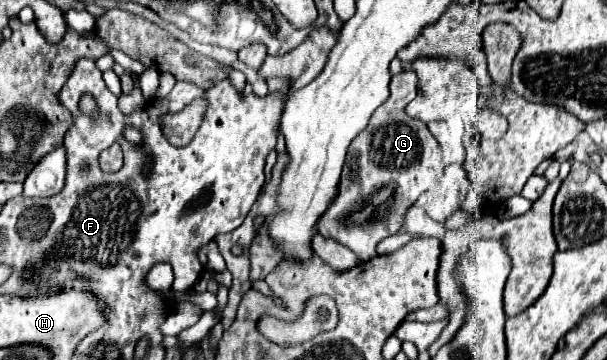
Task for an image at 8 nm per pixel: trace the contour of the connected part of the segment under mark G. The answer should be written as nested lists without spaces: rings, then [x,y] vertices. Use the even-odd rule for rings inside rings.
[[[402,71],[394,75],[390,81],[390,97],[374,111],[368,127],[350,143],[340,177],[340,195],[318,223],[318,231],[324,237],[342,241],[342,245],[352,249],[362,261],[376,255],[376,245],[380,239],[398,231],[398,221],[402,215],[422,193],[434,187],[440,175],[442,149],[438,141],[430,135],[422,121],[404,113],[404,107],[414,97],[414,73]]]

